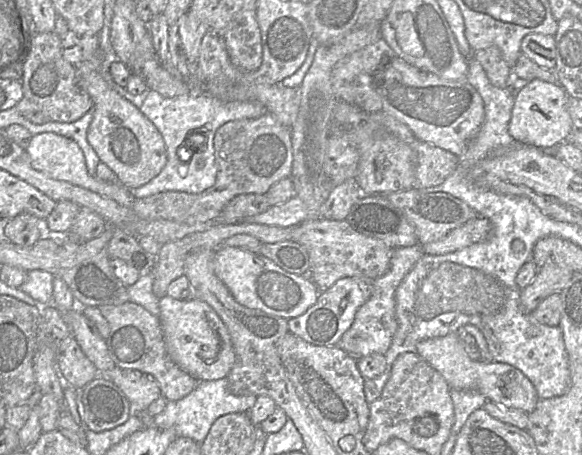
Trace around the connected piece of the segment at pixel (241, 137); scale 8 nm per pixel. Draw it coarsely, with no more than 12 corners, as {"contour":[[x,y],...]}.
{"contour":[[272,114],[214,136],[217,178],[198,194],[134,199],[144,220],[215,222],[241,194],[292,170],[290,129]]}

